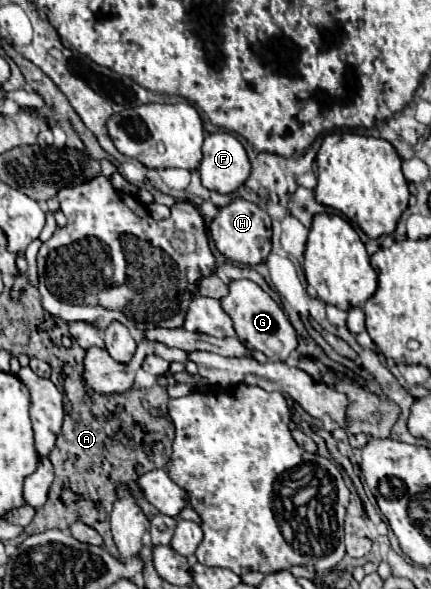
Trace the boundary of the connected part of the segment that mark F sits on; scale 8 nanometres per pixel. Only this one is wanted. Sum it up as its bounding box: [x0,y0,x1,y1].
[199,132,251,194]

